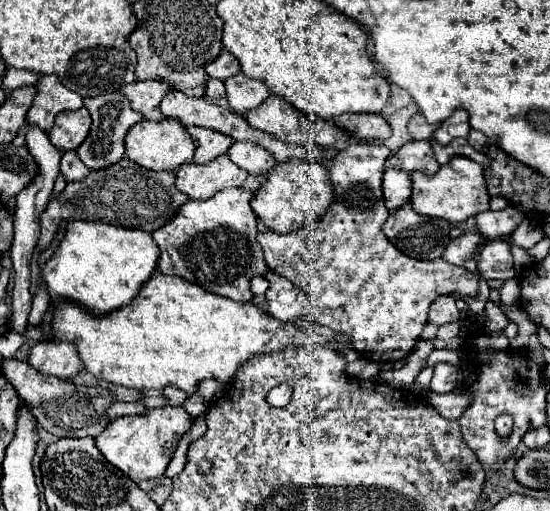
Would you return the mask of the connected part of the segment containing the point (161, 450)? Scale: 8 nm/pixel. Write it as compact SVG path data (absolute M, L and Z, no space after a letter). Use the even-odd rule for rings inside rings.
M154 407L146 409L146 413L136 417L120 417L108 423L108 427L96 437L96 447L100 453L114 463L120 471L124 471L132 481L140 483L144 479L162 477L176 447L184 433L194 425L194 417L186 413L184 407Z

